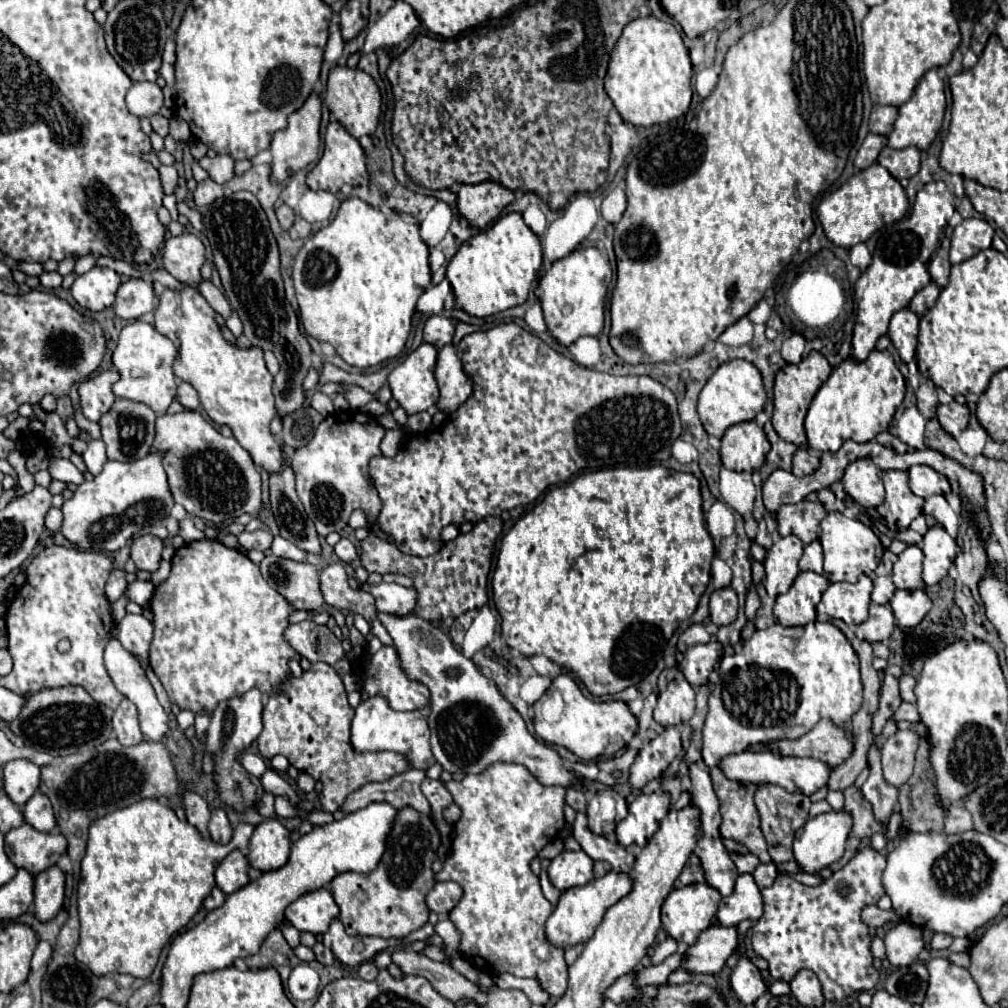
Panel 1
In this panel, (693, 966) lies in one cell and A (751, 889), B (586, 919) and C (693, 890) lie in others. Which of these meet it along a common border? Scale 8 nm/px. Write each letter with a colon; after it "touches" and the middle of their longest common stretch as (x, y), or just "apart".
A: touches (724, 926)
B: apart
C: touches (699, 934)

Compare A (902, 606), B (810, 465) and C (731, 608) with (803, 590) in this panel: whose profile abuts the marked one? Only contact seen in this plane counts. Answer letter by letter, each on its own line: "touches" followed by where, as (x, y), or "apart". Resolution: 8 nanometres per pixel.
A: apart
B: apart
C: apart

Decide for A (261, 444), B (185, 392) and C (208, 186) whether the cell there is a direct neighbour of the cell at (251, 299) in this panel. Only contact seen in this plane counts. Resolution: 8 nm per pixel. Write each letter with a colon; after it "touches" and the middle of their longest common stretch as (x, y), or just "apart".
A: touches (274, 396)
B: apart
C: touches (212, 201)

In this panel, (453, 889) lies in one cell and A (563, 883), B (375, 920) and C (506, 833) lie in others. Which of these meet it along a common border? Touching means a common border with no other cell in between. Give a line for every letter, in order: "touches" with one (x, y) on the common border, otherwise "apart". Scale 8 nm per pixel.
A: apart
B: touches (426, 897)
C: touches (459, 885)

